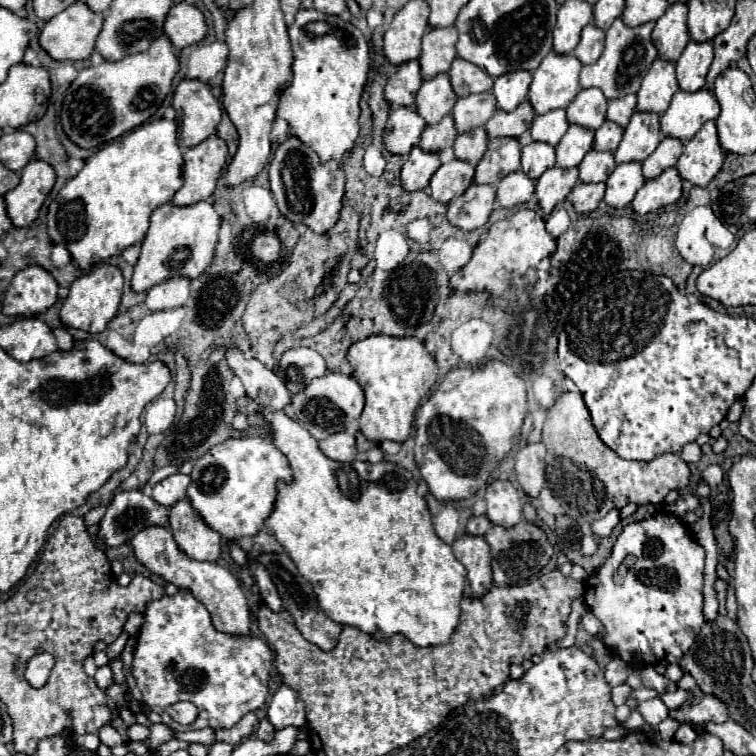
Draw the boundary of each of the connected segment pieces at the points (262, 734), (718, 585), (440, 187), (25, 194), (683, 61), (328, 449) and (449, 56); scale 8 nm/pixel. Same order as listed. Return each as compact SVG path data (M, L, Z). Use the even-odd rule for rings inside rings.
M264 718L264 720L260 720L258 730L256 730L256 738L258 738L258 740L268 742L268 740L272 740L272 736L274 736L274 726L272 726L266 718Z
M716 578L716 582L714 582L714 590L717 593L717 599L719 601L719 613L726 614L726 592L728 588L728 581L722 580L722 578Z
M452 160L448 164L442 164L430 180L430 190L432 190L430 196L436 202L448 204L452 198L458 198L466 192L466 188L472 184L472 178L474 178L474 166L462 160Z
M34 158L30 160L20 176L20 184L4 194L6 212L14 226L22 228L38 218L38 210L54 186L54 168Z
M688 42L686 50L676 62L676 80L680 90L696 92L702 90L706 84L706 72L712 64L714 50L712 42Z
M338 432L320 440L320 450L332 460L352 462L356 456L356 440L346 432Z
M454 26L432 28L428 34L422 36L422 54L418 62L424 80L450 70L450 64L456 58L456 42L458 30Z

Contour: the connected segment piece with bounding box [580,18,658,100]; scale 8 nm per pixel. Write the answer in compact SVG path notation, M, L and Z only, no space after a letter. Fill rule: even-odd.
M620 18L614 20L614 24L606 30L604 52L598 58L598 62L584 66L580 70L580 86L582 88L600 88L608 100L636 94L642 78L650 70L650 64L658 56L656 48L652 46L652 40L650 40L652 28L654 28L654 22L636 26L636 28L628 28Z

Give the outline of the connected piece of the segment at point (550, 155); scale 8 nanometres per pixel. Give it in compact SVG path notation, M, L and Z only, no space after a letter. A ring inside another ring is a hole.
M528 142L522 148L522 172L532 180L538 180L556 162L554 148L542 142Z

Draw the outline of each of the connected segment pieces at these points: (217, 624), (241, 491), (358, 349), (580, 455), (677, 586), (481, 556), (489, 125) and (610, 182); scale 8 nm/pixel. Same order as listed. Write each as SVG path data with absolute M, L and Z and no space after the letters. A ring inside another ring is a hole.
M148 526L140 530L132 538L132 546L136 552L136 558L154 574L160 574L166 582L176 584L178 588L188 588L202 600L206 610L212 616L212 624L216 630L232 634L232 636L248 636L250 634L250 606L248 598L244 596L244 590L240 582L220 564L216 562L198 562L190 560L184 552L178 550L178 544L174 544L174 536L170 528L166 526Z
M242 436L230 438L198 458L190 478L188 500L192 508L202 516L206 526L222 538L236 542L244 536L254 536L264 528L264 522L274 508L276 482L290 480L290 466L270 438Z
M370 336L350 346L348 362L354 368L352 376L362 386L365 395L360 432L376 444L384 440L404 442L412 432L412 420L420 400L438 380L438 366L434 358L426 352L418 338Z
M564 392L548 410L542 442L548 450L546 480L550 490L588 522L604 518L610 510L628 502L636 506L662 504L670 490L682 490L690 482L690 468L678 454L662 454L650 462L630 462L612 452L594 430L580 392Z
M654 514L640 522L630 522L618 536L612 556L586 578L584 600L602 622L602 642L614 656L632 668L652 666L668 654L680 658L694 644L694 636L704 624L704 548L690 538L690 532L672 516ZM634 554L636 564L628 570L624 584L614 582L614 572L622 560Z
M466 534L454 540L452 552L468 570L468 582L472 586L474 596L480 598L486 592L490 592L490 588L494 586L492 566L490 566L492 556L490 556L490 546L486 544L486 540Z
M522 102L514 112L502 112L496 110L494 116L486 122L486 132L490 138L520 138L532 124L534 120L534 110L528 102Z
M640 162L618 164L616 170L606 180L604 202L612 208L624 208L634 200L642 184L644 184L644 176Z

